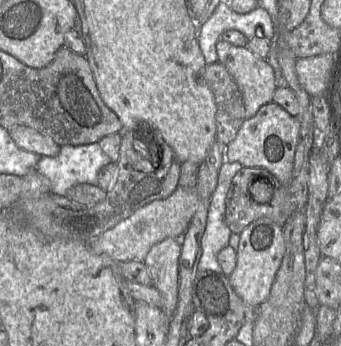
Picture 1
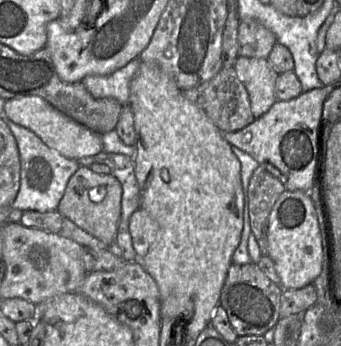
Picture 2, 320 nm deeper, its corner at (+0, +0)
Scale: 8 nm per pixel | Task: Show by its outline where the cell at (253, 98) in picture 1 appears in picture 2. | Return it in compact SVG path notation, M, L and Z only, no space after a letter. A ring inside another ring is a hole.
M238 56L233 68L248 93L254 118L261 117L277 101L275 82L279 74L262 58Z

